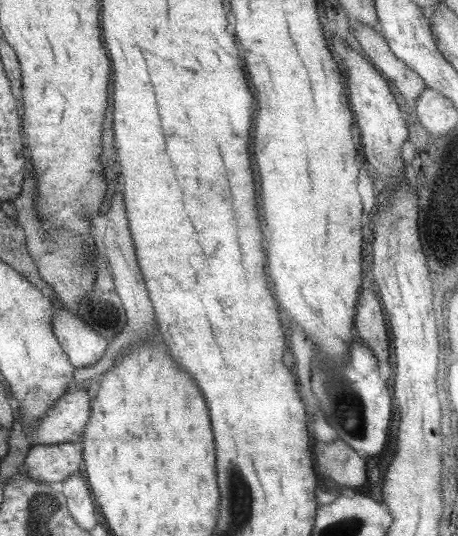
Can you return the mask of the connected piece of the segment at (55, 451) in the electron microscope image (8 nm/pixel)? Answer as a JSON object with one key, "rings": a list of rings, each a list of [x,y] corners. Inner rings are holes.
{"rings":[[[75,442],[34,445],[26,457],[25,465],[45,483],[71,479],[83,468],[86,454]]]}

